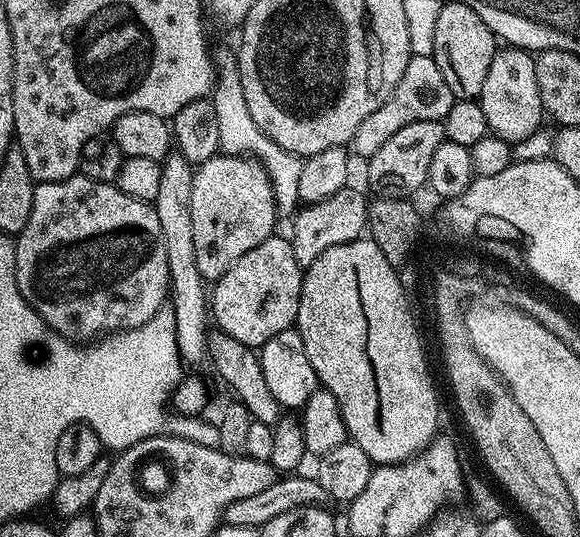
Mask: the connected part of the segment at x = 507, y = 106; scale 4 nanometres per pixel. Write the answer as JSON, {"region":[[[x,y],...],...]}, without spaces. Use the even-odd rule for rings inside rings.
{"region":[[[506,46],[495,51],[492,66],[488,66],[488,78],[484,78],[484,90],[480,97],[484,118],[488,118],[490,132],[504,138],[512,146],[543,127],[544,113],[540,90],[536,86],[534,62],[535,57],[525,48]]]}

